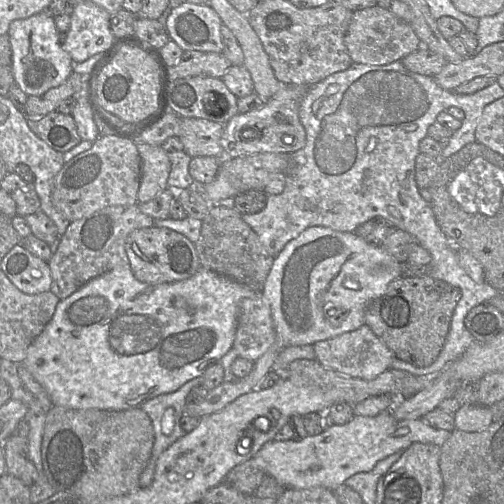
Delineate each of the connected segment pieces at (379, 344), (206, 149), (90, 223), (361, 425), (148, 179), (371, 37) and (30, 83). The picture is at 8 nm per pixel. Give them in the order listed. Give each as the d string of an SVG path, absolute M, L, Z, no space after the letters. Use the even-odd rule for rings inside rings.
M367 326L313 344L315 359L325 368L343 375L372 380L388 369L395 358L393 352Z
M180 118L177 137L191 157L213 156L224 159L221 138L224 124L203 118Z
M138 204L108 206L70 222L57 251L47 261L52 276L50 291L62 300L95 277L114 268L129 265L125 250L128 235L135 229L154 226L154 223L152 217L141 212Z
M391 410L376 416L355 416L346 424L332 425L317 435L303 439L272 440L253 457L257 465L286 488L309 489L324 487L334 491L349 477L369 472L376 463L398 451L420 442L442 446L451 432L435 429L422 419L397 420Z
M137 143L137 148L141 157L138 203L145 203L168 188L171 162L169 153L162 146Z
M375 5L353 12L344 42L354 63L385 65L417 51L420 39L410 23L398 18L389 9Z
M48 11L12 21L8 35L12 49L11 68L14 81L28 96L40 96L61 85L74 70L74 63L59 40L54 16Z

